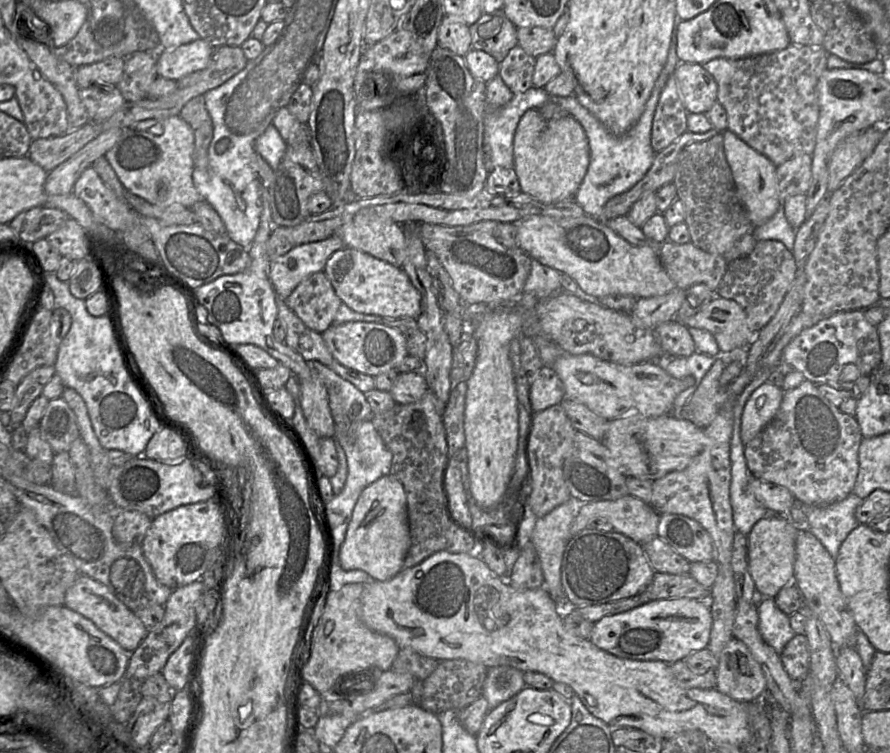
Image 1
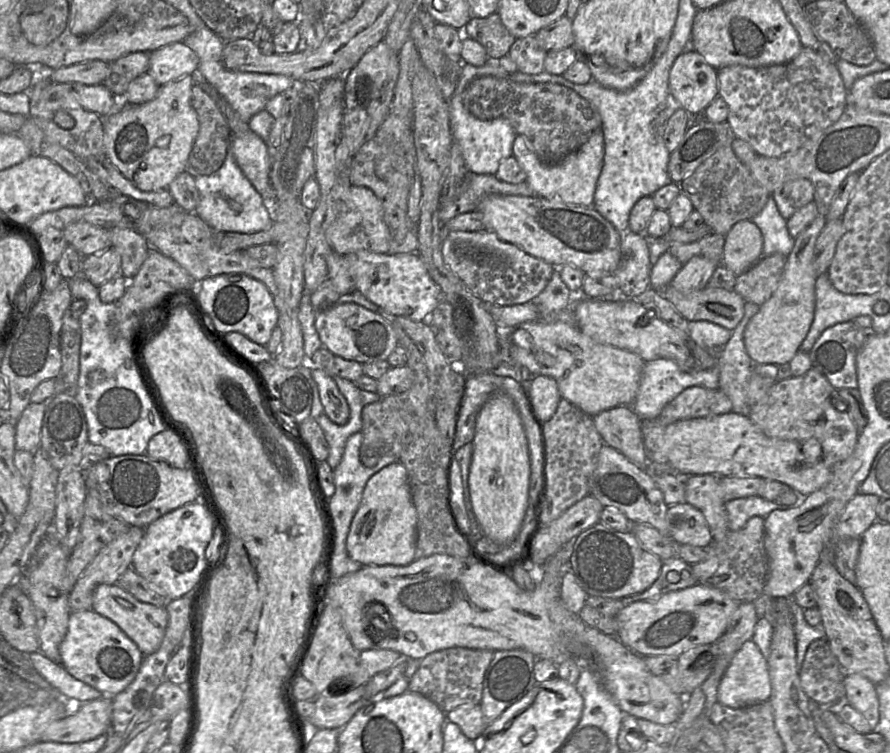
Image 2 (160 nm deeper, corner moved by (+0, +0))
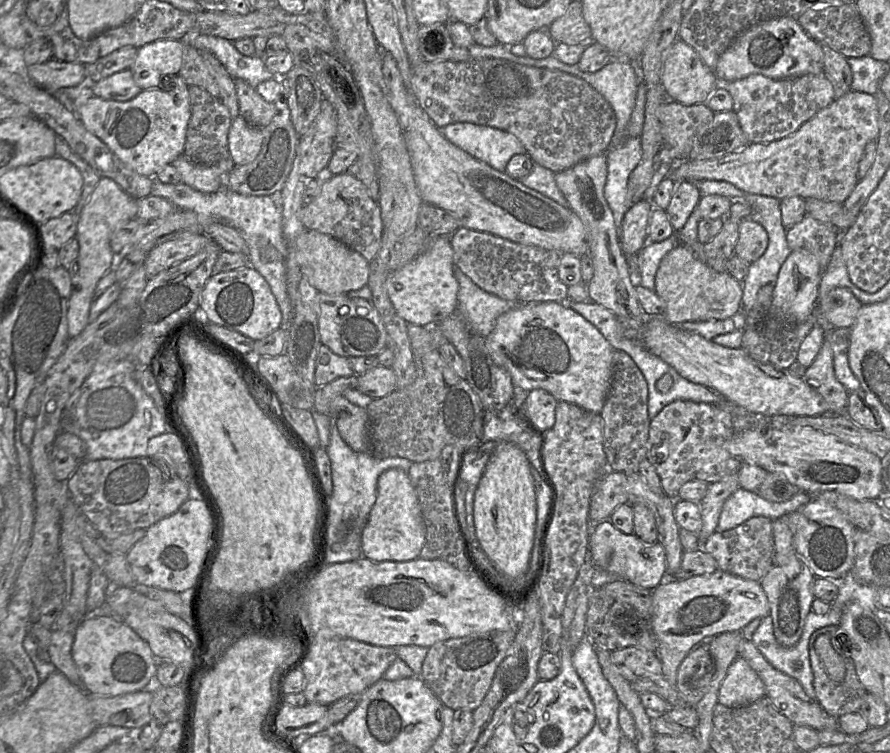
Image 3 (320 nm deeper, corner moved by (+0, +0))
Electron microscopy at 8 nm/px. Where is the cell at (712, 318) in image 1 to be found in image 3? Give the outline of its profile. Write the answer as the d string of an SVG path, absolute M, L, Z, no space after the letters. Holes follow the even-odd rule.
M677 245L660 262L655 292L666 306L665 320L671 324L680 324L732 318L741 309L743 285L727 272L710 268L689 247Z

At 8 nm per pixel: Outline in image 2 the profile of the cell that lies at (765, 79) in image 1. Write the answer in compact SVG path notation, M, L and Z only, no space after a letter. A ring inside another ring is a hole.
M803 47L793 60L778 65L747 67L732 65L717 70L718 96L728 106L727 122L734 135L746 141L757 155L781 157L801 147L811 137L834 124L847 105L847 90L837 65L811 48Z

